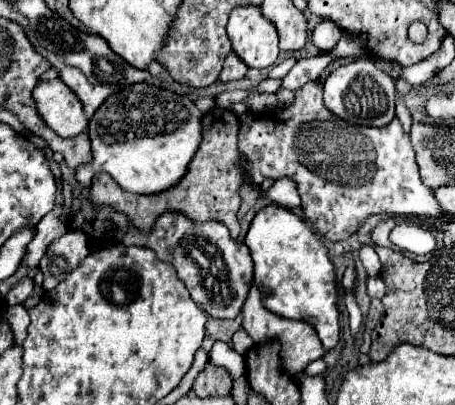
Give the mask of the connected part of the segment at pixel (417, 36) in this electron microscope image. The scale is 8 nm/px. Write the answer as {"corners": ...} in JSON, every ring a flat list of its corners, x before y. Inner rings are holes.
{"corners":[[421,21,414,22,408,29,409,39,414,43,421,43,427,36,427,28]]}

